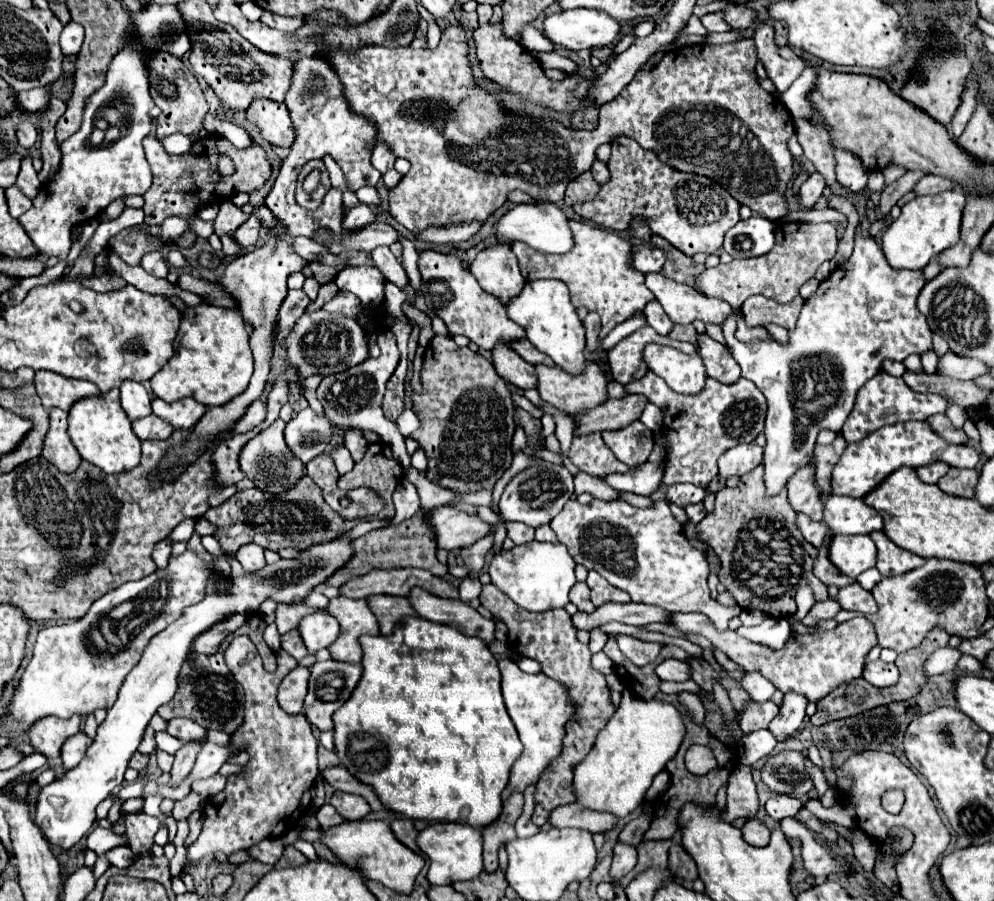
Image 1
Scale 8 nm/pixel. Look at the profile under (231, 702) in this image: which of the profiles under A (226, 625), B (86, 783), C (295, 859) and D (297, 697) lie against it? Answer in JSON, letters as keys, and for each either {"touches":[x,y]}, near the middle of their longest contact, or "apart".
{"A":{"touches":[203,652]},"B":{"touches":[176,681]},"C":"apart","D":"apart"}

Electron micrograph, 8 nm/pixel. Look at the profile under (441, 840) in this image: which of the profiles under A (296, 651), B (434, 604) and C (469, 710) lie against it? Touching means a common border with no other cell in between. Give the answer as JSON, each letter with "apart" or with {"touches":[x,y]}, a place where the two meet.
{"A":"apart","B":"apart","C":{"touches":[458,821]}}

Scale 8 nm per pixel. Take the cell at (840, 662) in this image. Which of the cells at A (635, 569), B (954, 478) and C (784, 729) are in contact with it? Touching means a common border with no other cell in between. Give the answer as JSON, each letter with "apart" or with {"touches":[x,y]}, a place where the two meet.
{"A":{"touches":[705,615]},"B":"apart","C":{"touches":[799,693]}}

